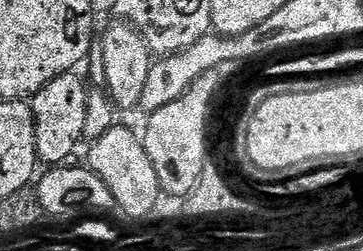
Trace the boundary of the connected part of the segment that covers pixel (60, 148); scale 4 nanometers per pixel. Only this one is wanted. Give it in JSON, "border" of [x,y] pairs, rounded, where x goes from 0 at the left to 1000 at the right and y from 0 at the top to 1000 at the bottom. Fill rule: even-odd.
{"border":[[[190,291],[149,307],[83,398],[94,514],[99,518],[99,629],[121,657],[176,657],[209,602],[209,582],[231,554],[237,514],[237,434],[242,430],[245,335],[218,315],[218,295]]]}

